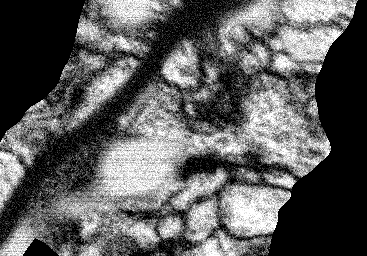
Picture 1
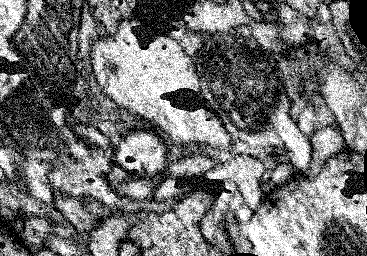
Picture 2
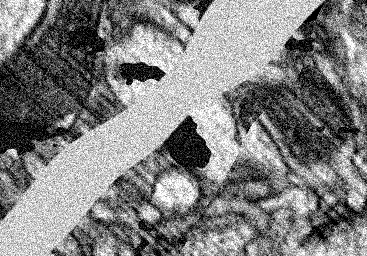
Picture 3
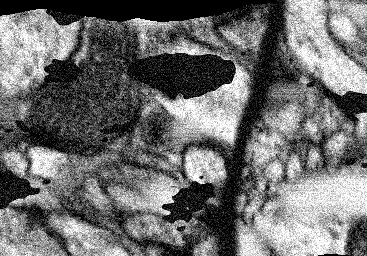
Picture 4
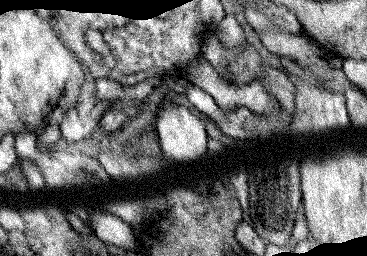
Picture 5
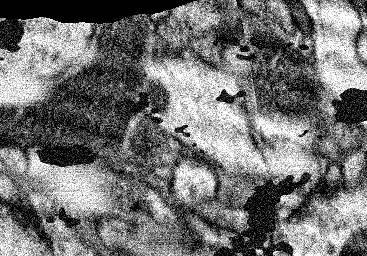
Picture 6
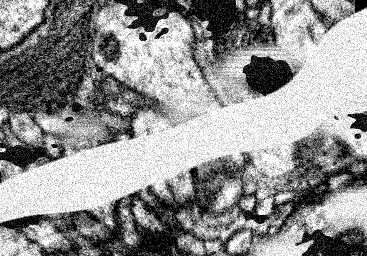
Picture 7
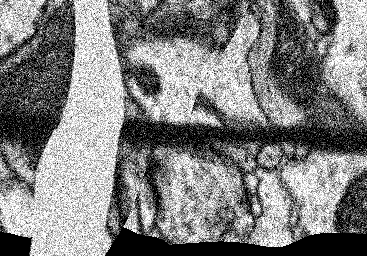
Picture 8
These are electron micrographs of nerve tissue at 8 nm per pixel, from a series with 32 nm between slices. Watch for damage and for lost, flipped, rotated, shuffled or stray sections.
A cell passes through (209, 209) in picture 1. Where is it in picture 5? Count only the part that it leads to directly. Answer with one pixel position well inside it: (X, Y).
(271, 16)

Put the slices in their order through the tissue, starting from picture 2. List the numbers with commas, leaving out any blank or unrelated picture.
2, 3, 5, 4, 6, 7, 8, 1

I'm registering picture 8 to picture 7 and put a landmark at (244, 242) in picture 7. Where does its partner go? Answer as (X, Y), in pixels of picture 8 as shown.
(273, 159)

